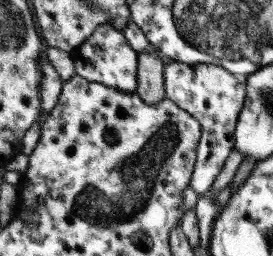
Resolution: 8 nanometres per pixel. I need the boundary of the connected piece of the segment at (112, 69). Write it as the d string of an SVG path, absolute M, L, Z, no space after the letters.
M110 24L97 26L87 39L71 51L71 54L75 75L119 91L135 92L137 53L131 50L122 32L117 32Z

